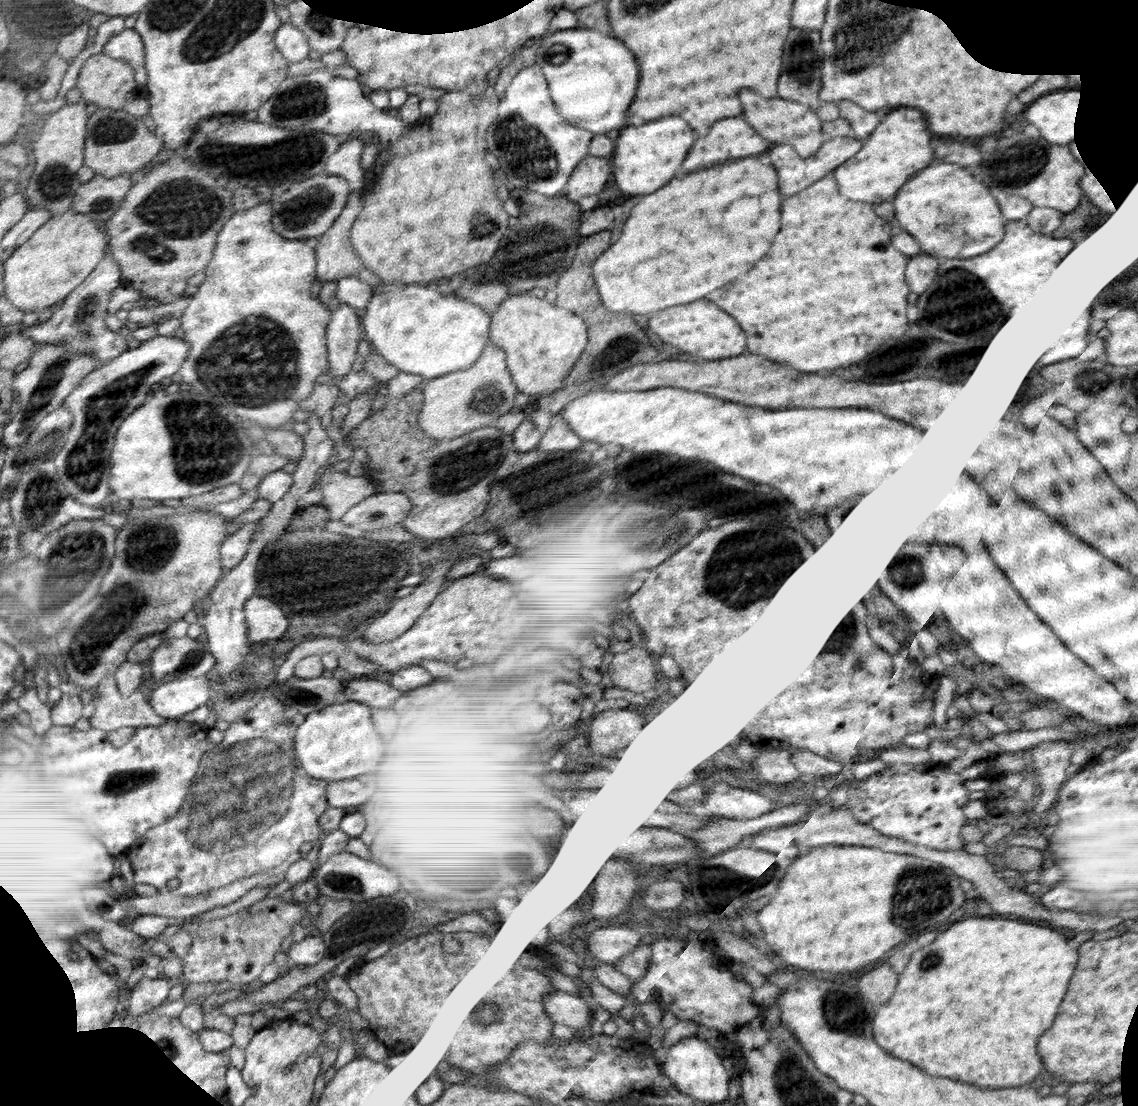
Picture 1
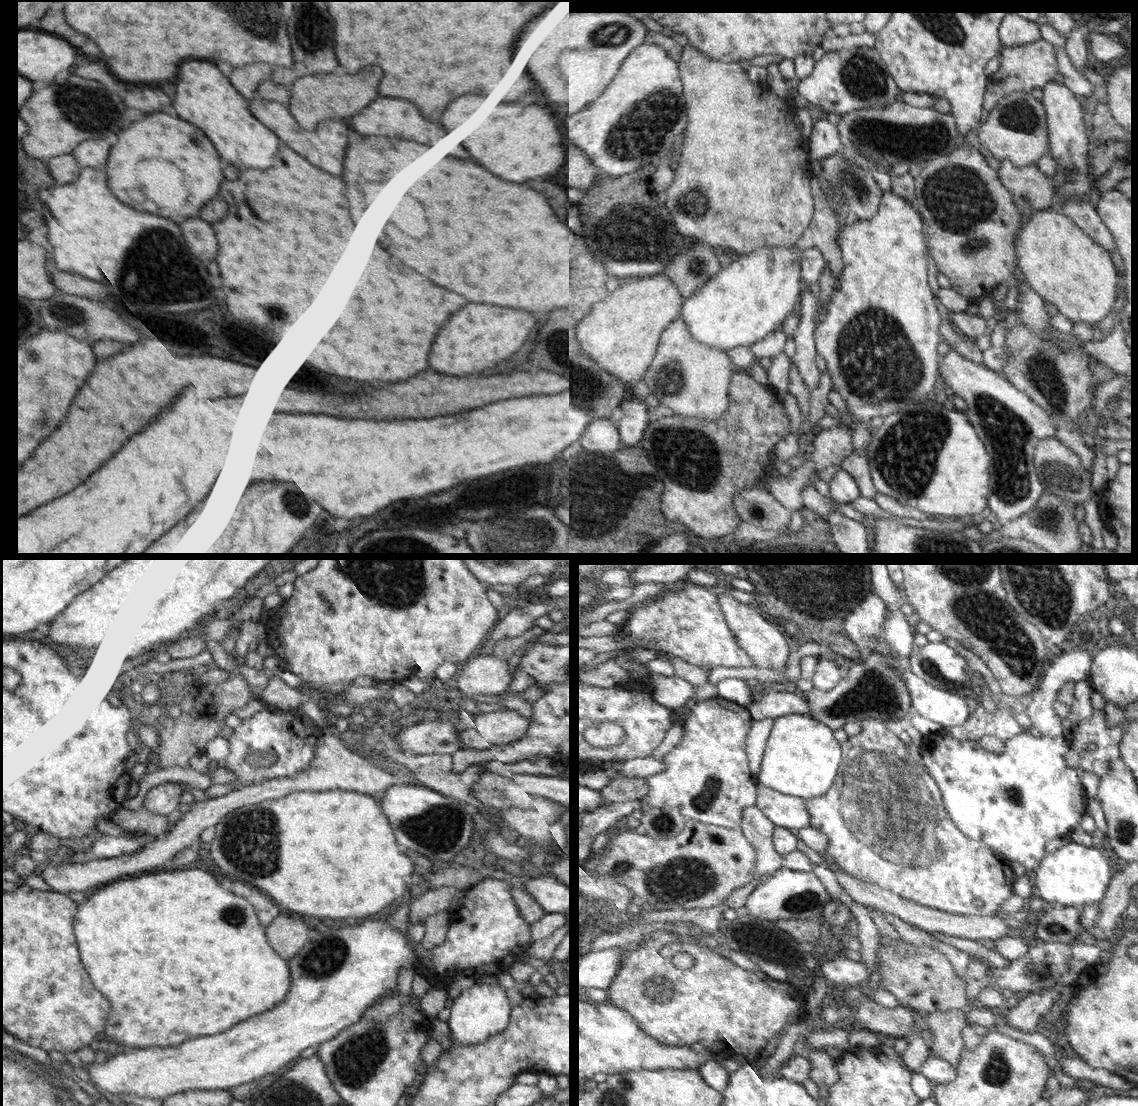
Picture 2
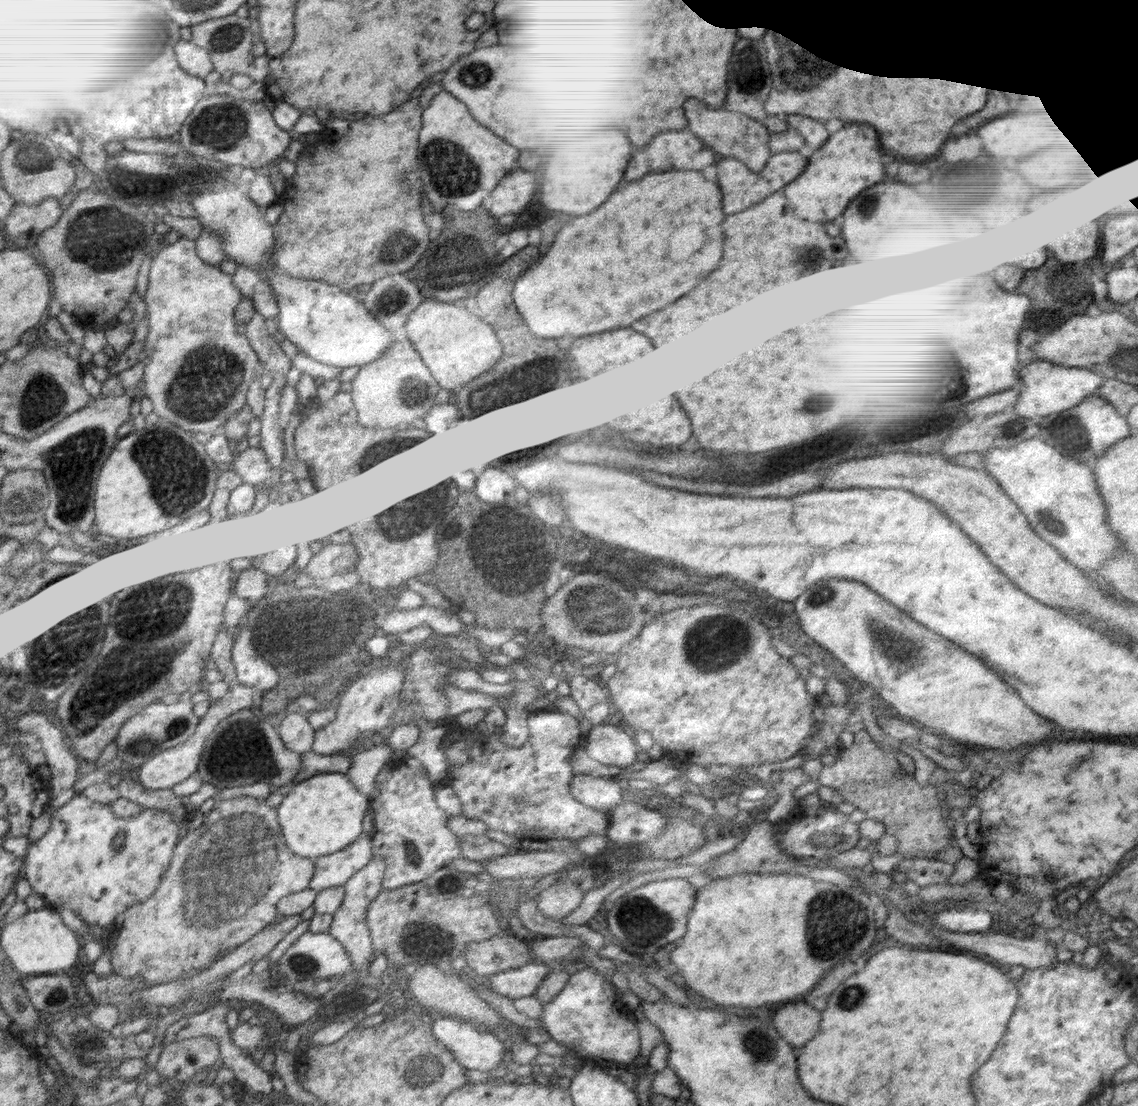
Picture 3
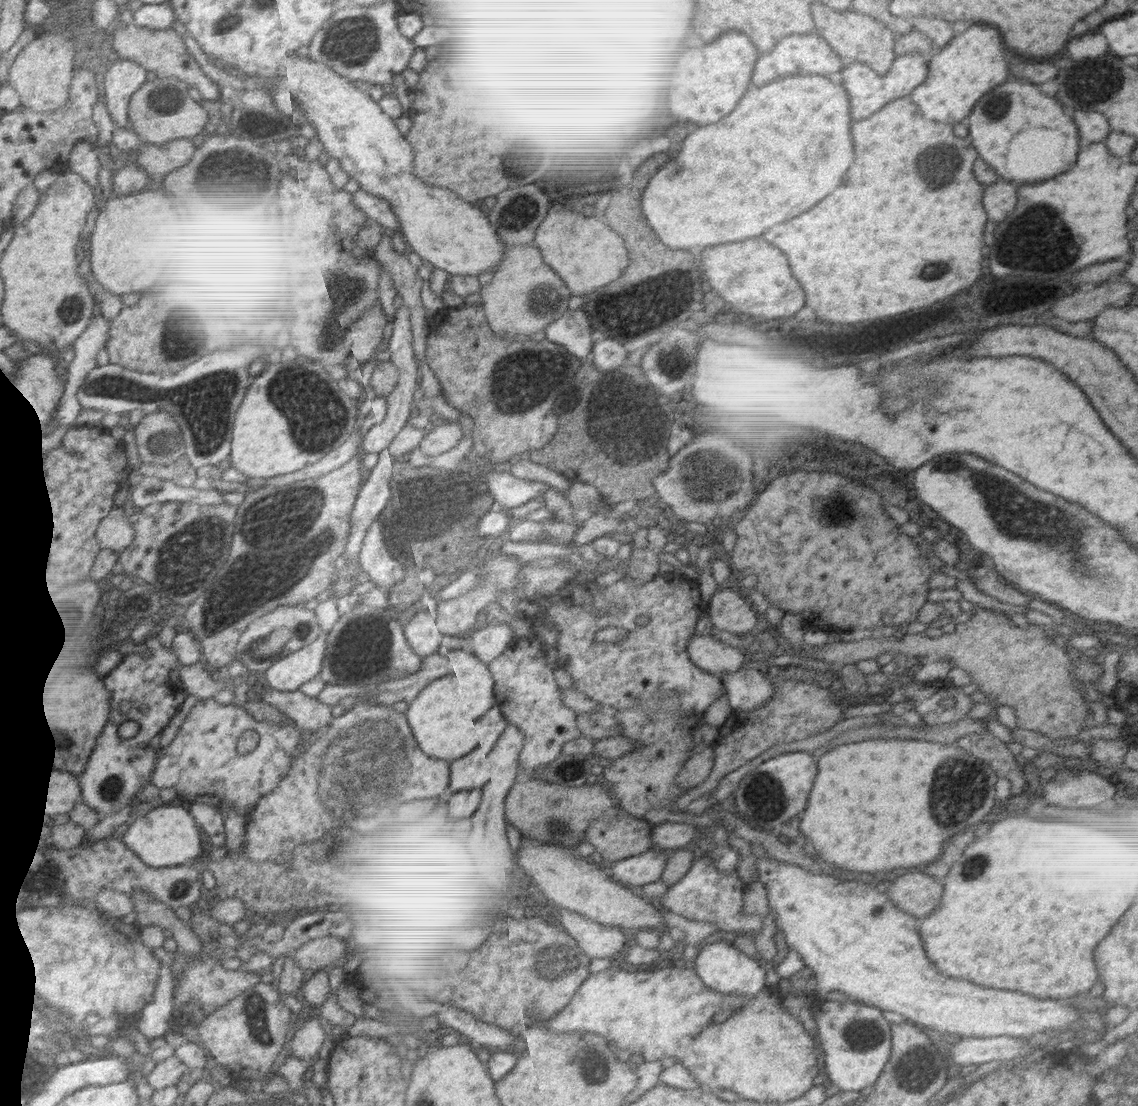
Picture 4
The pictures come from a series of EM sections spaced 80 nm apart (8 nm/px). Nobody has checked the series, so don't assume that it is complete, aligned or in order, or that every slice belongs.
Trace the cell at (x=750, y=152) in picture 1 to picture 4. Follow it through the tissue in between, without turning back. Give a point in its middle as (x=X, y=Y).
(x=801, y=55)

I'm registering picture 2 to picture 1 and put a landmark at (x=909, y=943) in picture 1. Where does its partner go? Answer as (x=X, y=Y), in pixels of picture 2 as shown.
(x=252, y=896)

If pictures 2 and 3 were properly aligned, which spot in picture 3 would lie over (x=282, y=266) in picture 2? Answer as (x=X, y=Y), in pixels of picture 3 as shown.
(x=809, y=355)

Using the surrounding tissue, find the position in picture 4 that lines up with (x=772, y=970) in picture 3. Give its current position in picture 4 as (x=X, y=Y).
(x=900, y=840)

